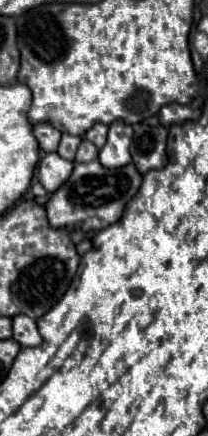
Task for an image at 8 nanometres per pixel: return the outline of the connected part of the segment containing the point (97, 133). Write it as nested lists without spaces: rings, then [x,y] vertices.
[[[95,123],[95,125],[85,133],[85,137],[87,137],[91,143],[95,143],[97,147],[103,147],[103,143],[105,143],[105,139],[107,139],[107,125],[105,125],[105,123]]]

